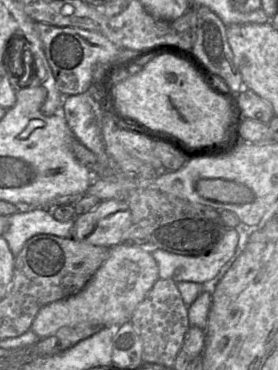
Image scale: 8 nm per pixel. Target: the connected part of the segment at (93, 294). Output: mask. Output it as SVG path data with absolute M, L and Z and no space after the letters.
M120 243L109 248L109 254L85 287L78 293L43 306L32 322L31 330L39 338L47 338L62 327L73 326L121 326L129 322L137 305L144 299L159 279L158 264L148 248Z

